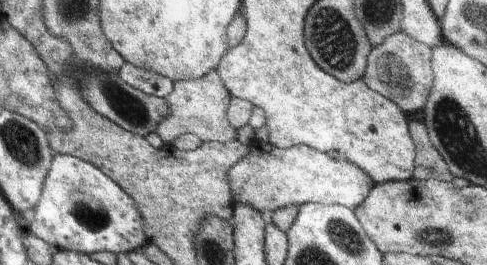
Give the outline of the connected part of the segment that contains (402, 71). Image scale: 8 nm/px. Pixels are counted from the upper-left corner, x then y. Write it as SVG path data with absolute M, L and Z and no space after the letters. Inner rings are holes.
M400 30L389 35L380 45L372 47L362 81L372 91L383 95L403 112L410 114L424 109L433 79L432 49Z

